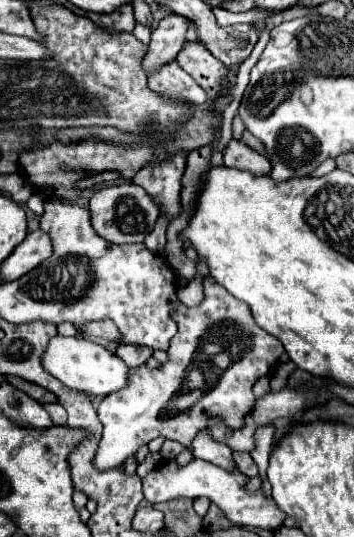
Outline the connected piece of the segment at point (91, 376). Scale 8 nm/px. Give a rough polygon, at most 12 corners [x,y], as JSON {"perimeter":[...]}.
{"perimeter":[[54,336],[42,366],[68,388],[106,396],[128,380],[116,354]]}

